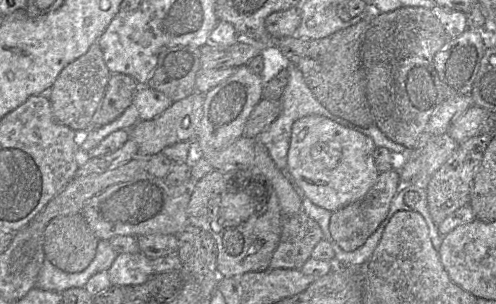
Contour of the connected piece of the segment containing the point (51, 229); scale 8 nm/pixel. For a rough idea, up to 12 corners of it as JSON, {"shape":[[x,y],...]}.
{"shape":[[81,213],[44,230],[47,260],[83,271],[99,238]]}

